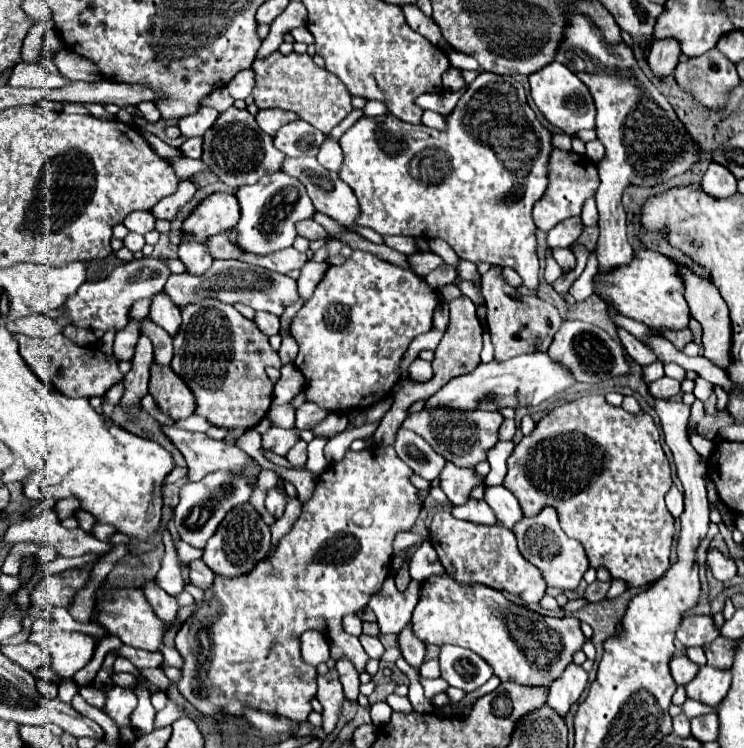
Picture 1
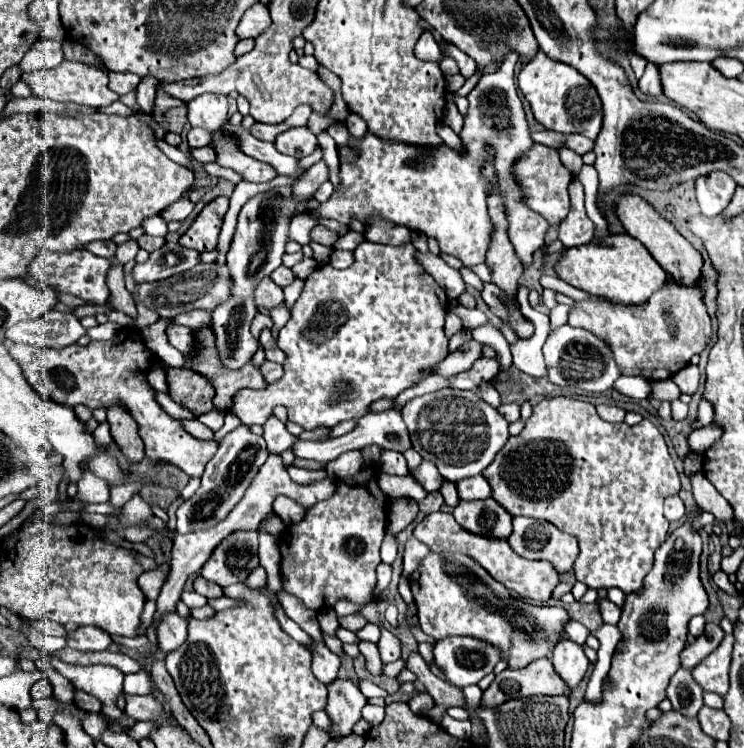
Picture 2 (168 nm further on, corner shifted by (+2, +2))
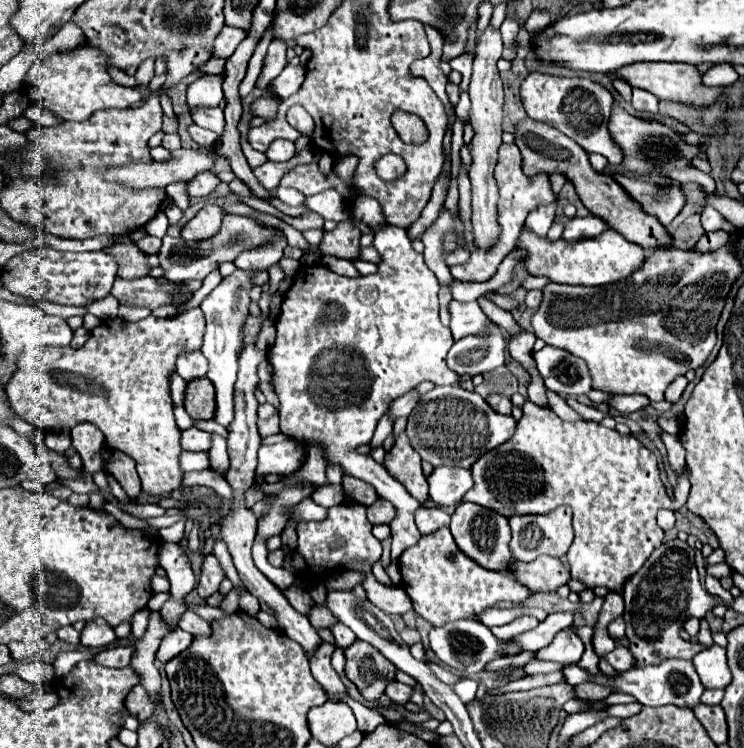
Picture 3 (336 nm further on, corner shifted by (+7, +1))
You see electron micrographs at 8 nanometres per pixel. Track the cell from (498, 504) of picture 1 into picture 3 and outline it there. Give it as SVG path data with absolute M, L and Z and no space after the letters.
M452 467L434 469L432 475L428 477L428 483L430 483L430 497L442 507L460 505L462 497L474 487L470 471Z

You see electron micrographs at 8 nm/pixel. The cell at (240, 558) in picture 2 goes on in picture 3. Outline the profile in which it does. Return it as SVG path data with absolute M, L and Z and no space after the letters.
M208 555L204 559L204 565L202 565L202 571L200 571L200 581L198 581L200 597L206 599L212 593L216 593L224 579L226 579L226 573L224 573L220 561L216 559L216 555Z

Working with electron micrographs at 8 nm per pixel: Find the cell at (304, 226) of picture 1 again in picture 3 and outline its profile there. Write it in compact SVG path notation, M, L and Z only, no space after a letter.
M350 219L340 221L334 231L326 231L318 249L324 255L334 255L342 259L358 259L358 249L360 249L360 231L354 227Z

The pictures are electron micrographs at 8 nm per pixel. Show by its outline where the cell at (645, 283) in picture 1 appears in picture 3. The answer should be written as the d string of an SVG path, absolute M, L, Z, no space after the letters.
M606 229L602 235L576 241L576 243L566 243L564 239L558 241L548 241L542 237L532 237L532 233L520 233L518 247L528 251L526 257L526 267L530 275L546 275L554 283L564 283L564 285L610 285L628 279L636 269L646 259L646 251L636 245L626 241L620 233L614 229Z

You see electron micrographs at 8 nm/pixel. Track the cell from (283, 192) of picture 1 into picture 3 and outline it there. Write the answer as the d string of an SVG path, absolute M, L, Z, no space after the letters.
M236 269L232 275L222 277L222 283L210 295L206 295L206 299L200 305L200 309L206 315L206 331L204 331L204 341L202 341L200 351L210 363L206 377L212 381L216 389L214 421L226 429L234 419L232 397L234 397L234 383L238 375L238 357L240 357L240 351L244 349L244 323L250 315L248 305L250 305L250 291L254 287L252 283L254 275L256 275L254 271Z

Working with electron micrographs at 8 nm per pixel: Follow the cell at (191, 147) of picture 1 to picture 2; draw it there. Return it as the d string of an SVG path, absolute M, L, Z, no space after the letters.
M191 128L187 138L189 138L191 148L199 148L199 146L207 146L211 142L211 132L205 132L201 128Z

